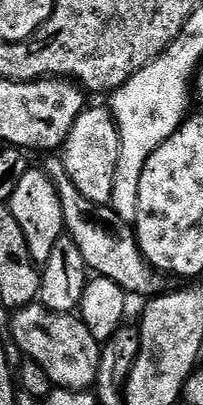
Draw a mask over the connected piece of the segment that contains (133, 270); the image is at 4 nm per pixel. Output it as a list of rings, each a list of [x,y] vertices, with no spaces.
[[[49,155],[43,162],[45,174],[55,183],[55,191],[59,191],[59,203],[63,207],[65,220],[65,233],[73,240],[75,247],[83,254],[85,265],[98,277],[106,277],[119,287],[123,287],[126,294],[144,299],[152,299],[166,292],[166,274],[158,273],[153,266],[147,263],[141,254],[137,242],[137,234],[132,224],[126,223],[117,216],[115,210],[109,205],[96,205],[91,203],[80,193],[79,187],[71,183],[71,175],[67,175],[65,162],[60,156]]]

